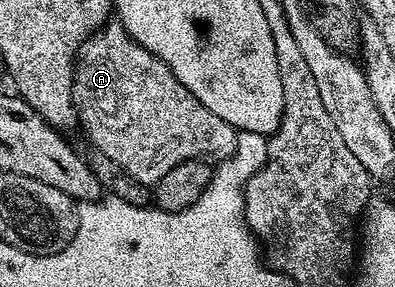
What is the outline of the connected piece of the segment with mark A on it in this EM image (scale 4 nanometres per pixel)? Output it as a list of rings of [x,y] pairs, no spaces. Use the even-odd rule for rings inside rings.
[[[108,22],[102,29],[87,37],[79,49],[75,66],[75,106],[77,120],[87,131],[87,136],[96,144],[98,155],[107,156],[117,166],[121,166],[127,175],[140,184],[154,186],[173,166],[183,164],[186,160],[198,160],[206,157],[207,151],[214,144],[234,145],[237,129],[229,126],[229,122],[221,122],[213,110],[205,110],[181,82],[145,46],[132,40],[123,25],[118,22]]]

